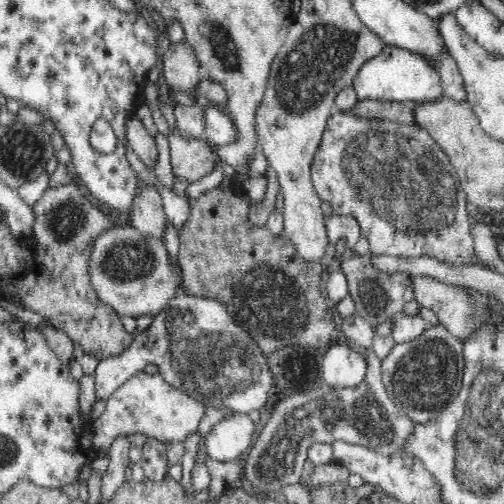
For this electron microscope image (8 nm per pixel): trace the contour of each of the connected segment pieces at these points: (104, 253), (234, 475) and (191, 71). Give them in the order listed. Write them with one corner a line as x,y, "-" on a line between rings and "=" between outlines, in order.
129,224
112,228
98,237
90,258
91,285
99,299
120,316
136,319
145,314
157,315
181,293
182,263
177,257
179,265
174,271
162,241
149,238
=
242,455
238,459
229,460
229,462
217,462
209,457
204,459
204,465
208,468
211,475
210,500
220,500
226,492
230,492
235,486
236,480
242,479
245,471
245,462
=
188,40
179,44
171,44
160,58
160,68
168,86
178,90
195,89
200,83
200,66
202,65
195,50

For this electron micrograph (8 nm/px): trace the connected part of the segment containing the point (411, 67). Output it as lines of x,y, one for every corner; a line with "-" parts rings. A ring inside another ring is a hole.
386,45
379,55
370,59
360,68
352,85
359,101
374,100
398,103
412,100
427,103
443,97
441,76
438,70
433,70
424,58
420,58
420,55
390,45

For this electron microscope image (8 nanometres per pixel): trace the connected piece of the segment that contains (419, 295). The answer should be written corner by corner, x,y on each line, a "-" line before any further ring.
434,277
414,279
414,298
421,306
433,310
448,332
464,340
464,332
470,333
479,318
469,318
467,289
448,285

